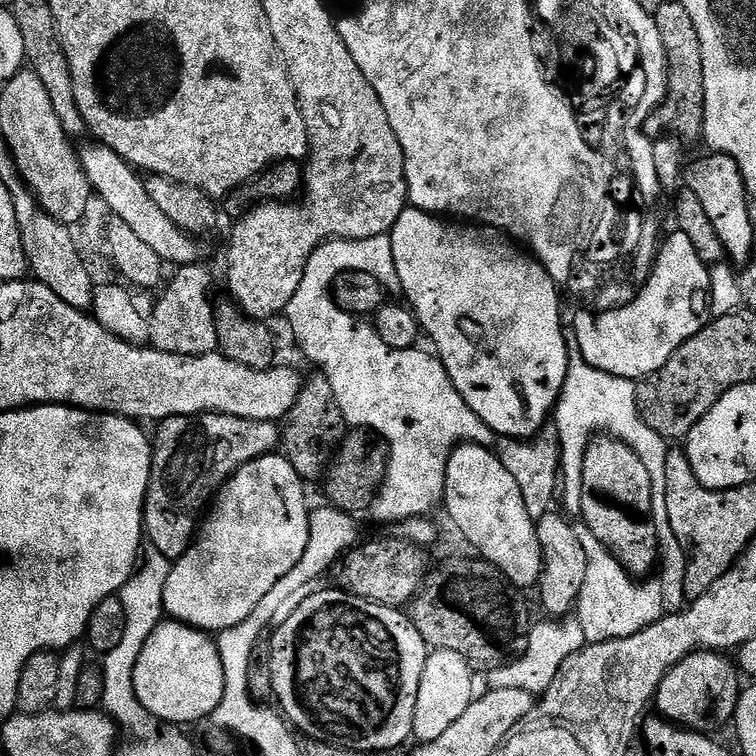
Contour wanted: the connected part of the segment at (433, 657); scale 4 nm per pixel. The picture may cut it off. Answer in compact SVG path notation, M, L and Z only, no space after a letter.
M450 650L429 651L428 661L422 670L422 682L418 686L418 702L414 710L414 726L412 736L420 744L434 742L434 738L442 738L462 714L472 705L472 667L462 658L462 654L454 654Z

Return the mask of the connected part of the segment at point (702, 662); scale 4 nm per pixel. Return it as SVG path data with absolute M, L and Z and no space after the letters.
M701 650L682 658L682 662L675 664L662 678L654 697L655 711L689 732L712 734L723 724L731 725L736 715L736 703L740 701L742 683L737 665L724 656L727 655L716 650Z

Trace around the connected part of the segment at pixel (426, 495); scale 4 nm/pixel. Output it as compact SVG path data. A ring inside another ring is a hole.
M391 235L375 236L374 238L362 238L361 240L325 240L323 244L318 245L314 250L314 254L310 254L310 258L306 262L306 270L302 274L302 282L298 282L298 291L294 294L294 298L290 298L286 309L286 317L288 316L288 324L292 327L292 336L300 343L300 352L312 364L317 364L319 371L327 376L331 388L334 389L334 396L338 401L339 409L343 412L345 423L352 428L376 432L387 442L389 448L388 468L384 480L384 487L381 488L379 497L370 509L370 516L376 520L381 520L385 526L391 526L399 523L401 520L410 520L415 516L427 517L431 508L440 508L444 498L445 474L448 469L449 458L452 451L463 443L476 444L483 448L493 449L498 442L496 432L490 430L488 426L466 405L465 399L462 398L454 387L452 379L446 374L444 364L441 363L439 357L433 353L426 353L422 348L407 348L406 350L394 350L387 344L382 343L377 335L375 327L367 321L357 318L351 312L344 312L340 309L340 305L334 299L334 285L341 276L345 274L358 274L361 268L368 268L364 275L371 276L373 272L380 272L380 276L392 276L392 266L394 265L394 254L392 253Z

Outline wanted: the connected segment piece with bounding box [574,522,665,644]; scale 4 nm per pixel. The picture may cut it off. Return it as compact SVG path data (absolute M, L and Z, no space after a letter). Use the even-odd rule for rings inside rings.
M583 522L575 525L574 534L586 550L586 582L582 585L578 619L588 644L604 644L607 640L638 634L638 630L658 622L665 615L659 579L648 578L641 582L631 576Z

